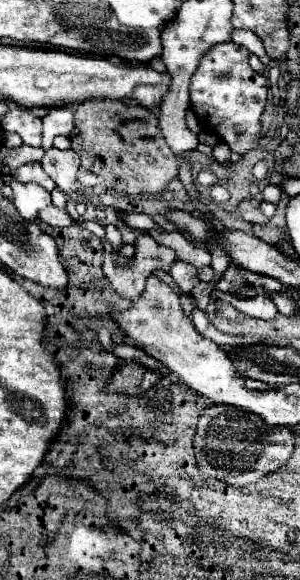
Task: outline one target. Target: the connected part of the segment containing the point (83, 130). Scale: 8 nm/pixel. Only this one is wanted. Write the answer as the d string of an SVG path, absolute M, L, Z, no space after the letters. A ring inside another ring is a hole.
M86 100L76 106L70 142L70 148L80 156L78 182L84 188L104 188L118 194L158 194L178 176L178 158L170 152L158 118L148 108L130 108L120 100Z

